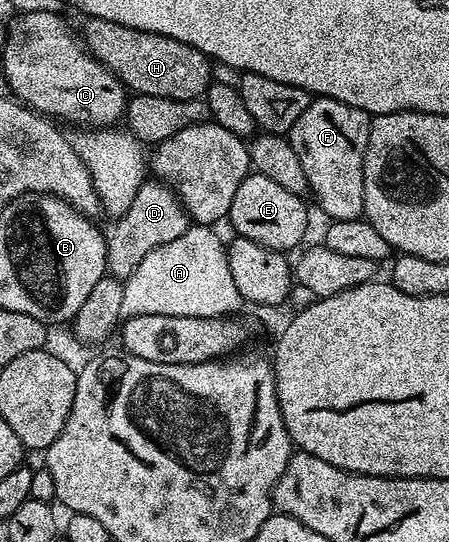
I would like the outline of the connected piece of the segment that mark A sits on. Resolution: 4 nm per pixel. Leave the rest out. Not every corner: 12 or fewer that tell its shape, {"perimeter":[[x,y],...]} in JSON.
{"perimeter":[[193,224],[123,282],[122,314],[246,305],[225,242]]}

